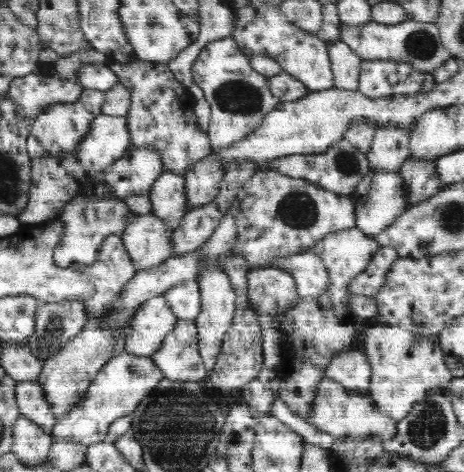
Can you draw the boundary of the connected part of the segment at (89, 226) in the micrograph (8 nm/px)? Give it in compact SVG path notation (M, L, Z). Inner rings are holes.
M75 196L57 219L64 224L63 238L54 249L54 263L58 267L68 267L72 264L92 265L97 262L103 240L109 235L124 233L128 218L133 215L130 208L121 199L89 199Z

